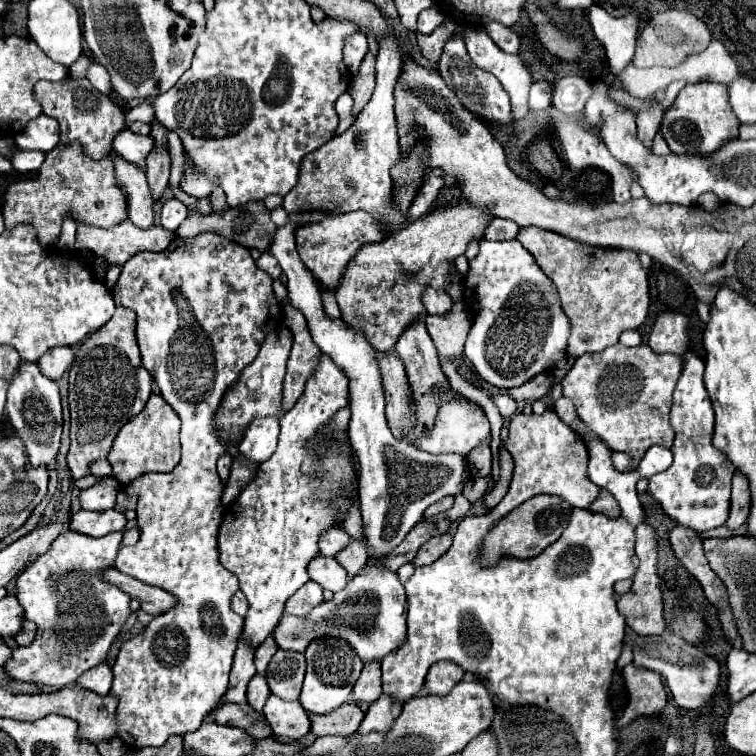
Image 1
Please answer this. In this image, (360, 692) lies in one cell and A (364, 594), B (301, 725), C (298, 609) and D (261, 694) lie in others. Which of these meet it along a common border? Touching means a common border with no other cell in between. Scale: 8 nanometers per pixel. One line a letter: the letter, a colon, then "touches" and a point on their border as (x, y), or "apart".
A: touches (372, 660)
B: apart
C: apart
D: apart

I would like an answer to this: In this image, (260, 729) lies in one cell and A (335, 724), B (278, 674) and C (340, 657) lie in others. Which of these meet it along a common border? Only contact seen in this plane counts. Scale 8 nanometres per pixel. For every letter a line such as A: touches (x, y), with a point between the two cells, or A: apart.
A: apart
B: apart
C: apart

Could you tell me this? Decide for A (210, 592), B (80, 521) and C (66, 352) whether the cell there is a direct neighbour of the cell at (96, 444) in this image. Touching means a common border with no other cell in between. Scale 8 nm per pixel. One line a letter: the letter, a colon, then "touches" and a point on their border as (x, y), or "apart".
A: touches (137, 343)
B: apart
C: touches (71, 364)

